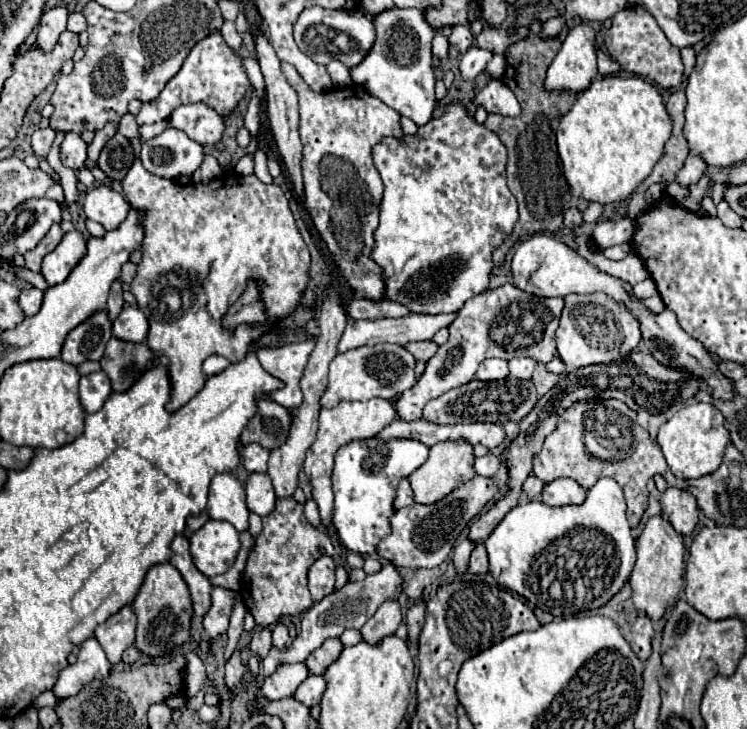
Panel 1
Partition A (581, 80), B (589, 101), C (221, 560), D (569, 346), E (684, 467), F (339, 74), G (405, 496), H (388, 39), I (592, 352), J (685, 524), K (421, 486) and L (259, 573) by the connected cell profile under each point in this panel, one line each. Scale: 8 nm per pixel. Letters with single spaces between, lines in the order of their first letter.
A
B
C
D I
E
F
G
H
J
K
L

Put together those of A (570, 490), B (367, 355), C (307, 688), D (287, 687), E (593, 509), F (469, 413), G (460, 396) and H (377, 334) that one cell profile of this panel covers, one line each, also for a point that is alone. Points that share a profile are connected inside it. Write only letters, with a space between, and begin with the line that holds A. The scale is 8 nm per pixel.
A
B
C
D
E
F G
H

